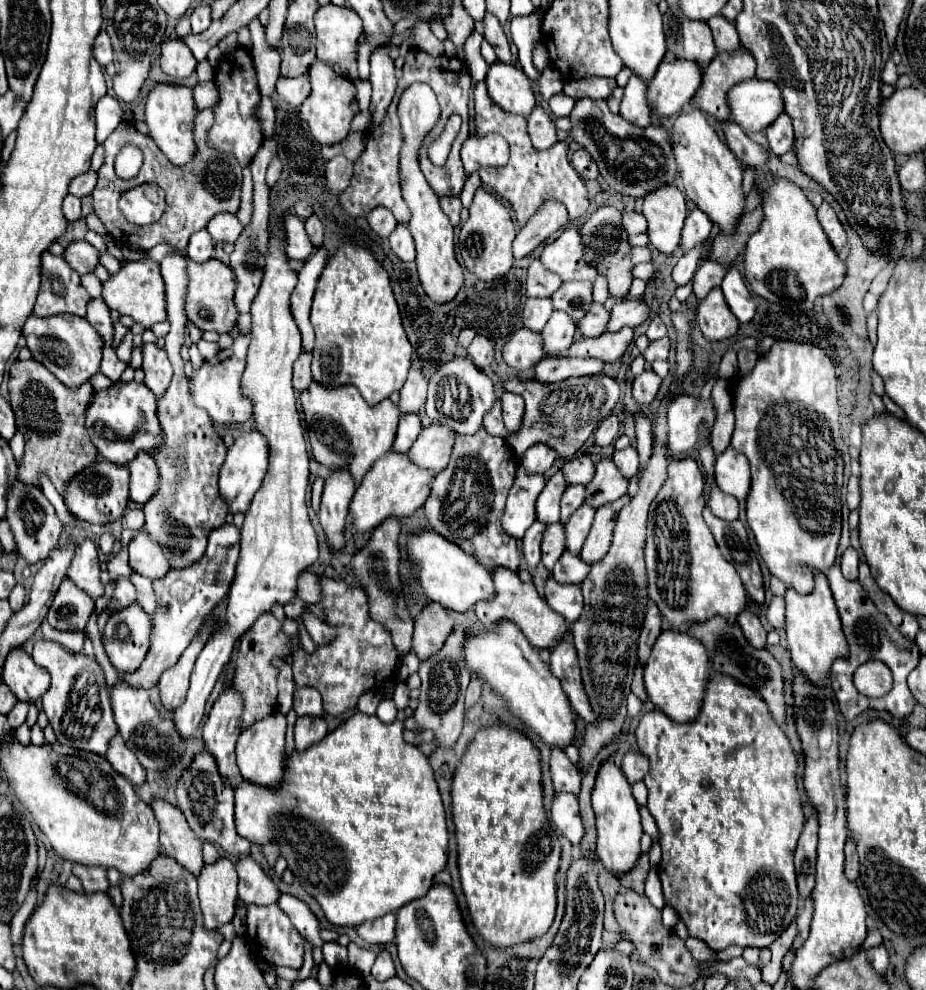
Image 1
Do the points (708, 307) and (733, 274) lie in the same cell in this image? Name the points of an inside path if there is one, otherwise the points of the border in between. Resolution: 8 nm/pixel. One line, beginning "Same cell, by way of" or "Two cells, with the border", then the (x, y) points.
Two cells, with the border (720, 287), (728, 309), (731, 310), (740, 323)

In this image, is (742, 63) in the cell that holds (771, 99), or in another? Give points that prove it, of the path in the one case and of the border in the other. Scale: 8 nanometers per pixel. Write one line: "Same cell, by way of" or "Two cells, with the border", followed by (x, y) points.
Two cells, with the border (730, 121), (731, 111), (730, 102), (728, 101), (728, 95), (731, 91), (731, 88), (734, 88), (741, 82), (752, 80), (756, 77)

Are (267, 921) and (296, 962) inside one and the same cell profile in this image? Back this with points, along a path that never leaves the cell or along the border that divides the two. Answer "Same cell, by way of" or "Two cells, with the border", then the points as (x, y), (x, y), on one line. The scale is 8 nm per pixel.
Same cell, by way of (265, 933)

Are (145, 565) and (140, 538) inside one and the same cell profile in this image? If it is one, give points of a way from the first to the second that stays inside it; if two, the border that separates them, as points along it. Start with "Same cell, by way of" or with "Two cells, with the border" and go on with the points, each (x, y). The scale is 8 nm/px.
Same cell, by way of (144, 552)

